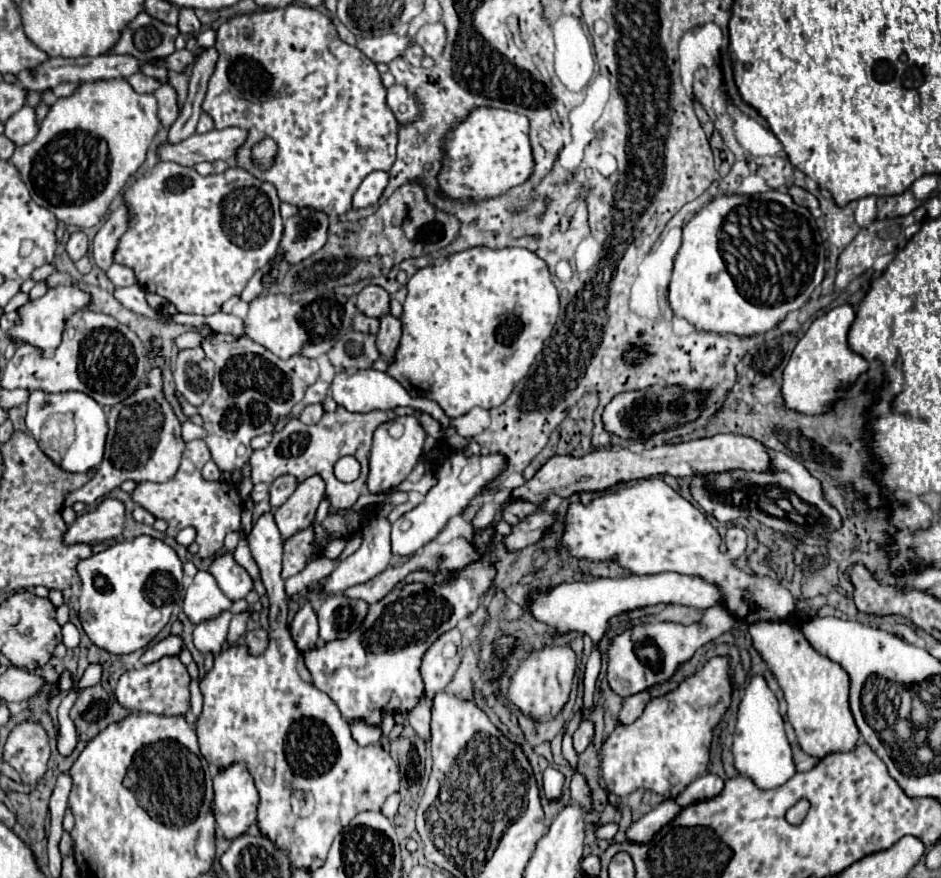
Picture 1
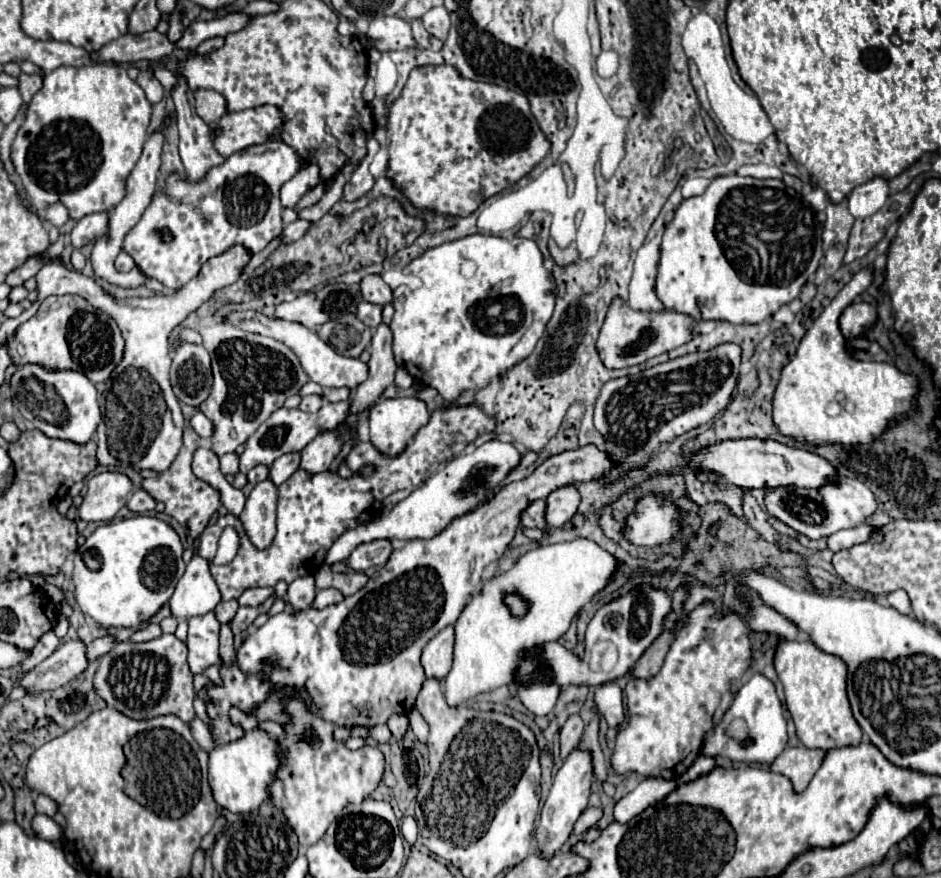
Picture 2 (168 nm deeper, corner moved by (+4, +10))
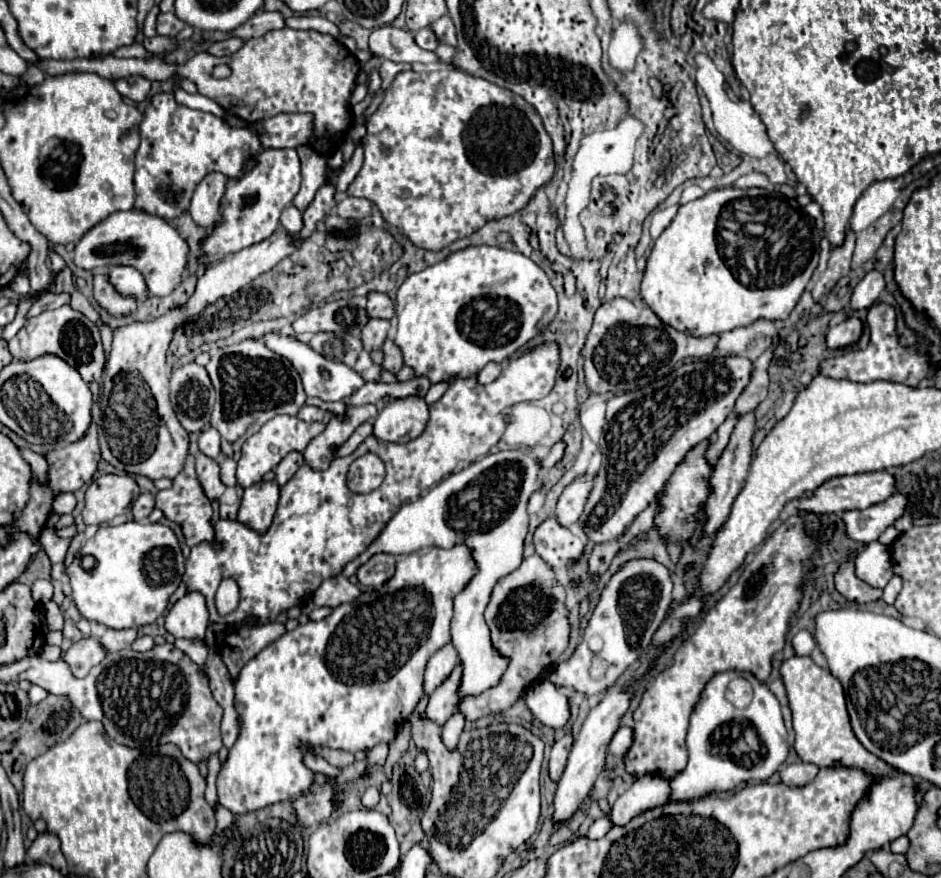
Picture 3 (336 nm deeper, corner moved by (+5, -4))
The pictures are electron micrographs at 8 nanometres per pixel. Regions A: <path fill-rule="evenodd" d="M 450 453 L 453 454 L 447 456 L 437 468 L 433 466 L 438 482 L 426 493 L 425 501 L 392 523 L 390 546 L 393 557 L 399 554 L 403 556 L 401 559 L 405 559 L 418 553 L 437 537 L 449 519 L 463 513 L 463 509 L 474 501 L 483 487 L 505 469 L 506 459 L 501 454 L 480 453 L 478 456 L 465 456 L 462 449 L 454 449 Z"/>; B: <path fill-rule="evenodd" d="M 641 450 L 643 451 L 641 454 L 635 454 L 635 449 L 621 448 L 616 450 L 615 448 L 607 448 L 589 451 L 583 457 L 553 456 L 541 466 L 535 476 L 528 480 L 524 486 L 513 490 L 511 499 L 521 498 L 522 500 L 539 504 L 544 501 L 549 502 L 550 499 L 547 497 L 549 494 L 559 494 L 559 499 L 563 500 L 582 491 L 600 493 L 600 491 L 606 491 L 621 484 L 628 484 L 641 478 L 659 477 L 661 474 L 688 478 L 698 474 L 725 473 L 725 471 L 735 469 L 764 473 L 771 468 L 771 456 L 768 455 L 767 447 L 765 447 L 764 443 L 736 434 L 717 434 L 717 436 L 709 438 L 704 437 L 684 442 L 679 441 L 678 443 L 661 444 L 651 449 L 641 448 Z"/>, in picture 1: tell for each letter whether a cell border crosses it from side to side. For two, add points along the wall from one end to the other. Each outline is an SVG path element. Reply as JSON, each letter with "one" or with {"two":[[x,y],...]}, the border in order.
{"A":"one","B":"one"}

